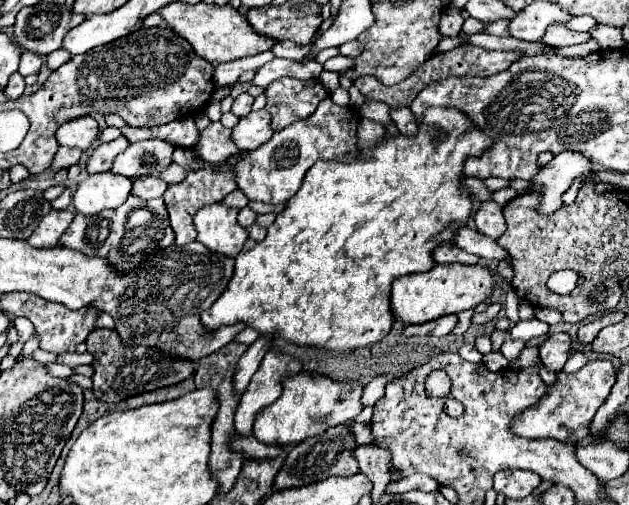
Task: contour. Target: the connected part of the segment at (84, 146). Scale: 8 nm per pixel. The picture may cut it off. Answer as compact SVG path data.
M90 116L70 120L70 122L62 124L62 128L58 128L58 132L56 132L56 138L62 146L78 148L82 152L86 152L98 140L98 136L100 136L100 126Z

